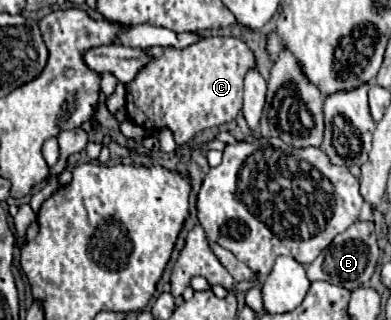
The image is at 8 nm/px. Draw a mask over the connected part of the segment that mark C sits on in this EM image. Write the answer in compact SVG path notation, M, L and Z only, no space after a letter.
M206 37L198 45L190 45L190 49L150 47L146 51L152 55L152 61L126 85L126 113L136 125L144 129L170 127L176 143L186 145L198 131L228 123L242 109L242 77L246 69L250 69L254 57L244 41L234 37Z

